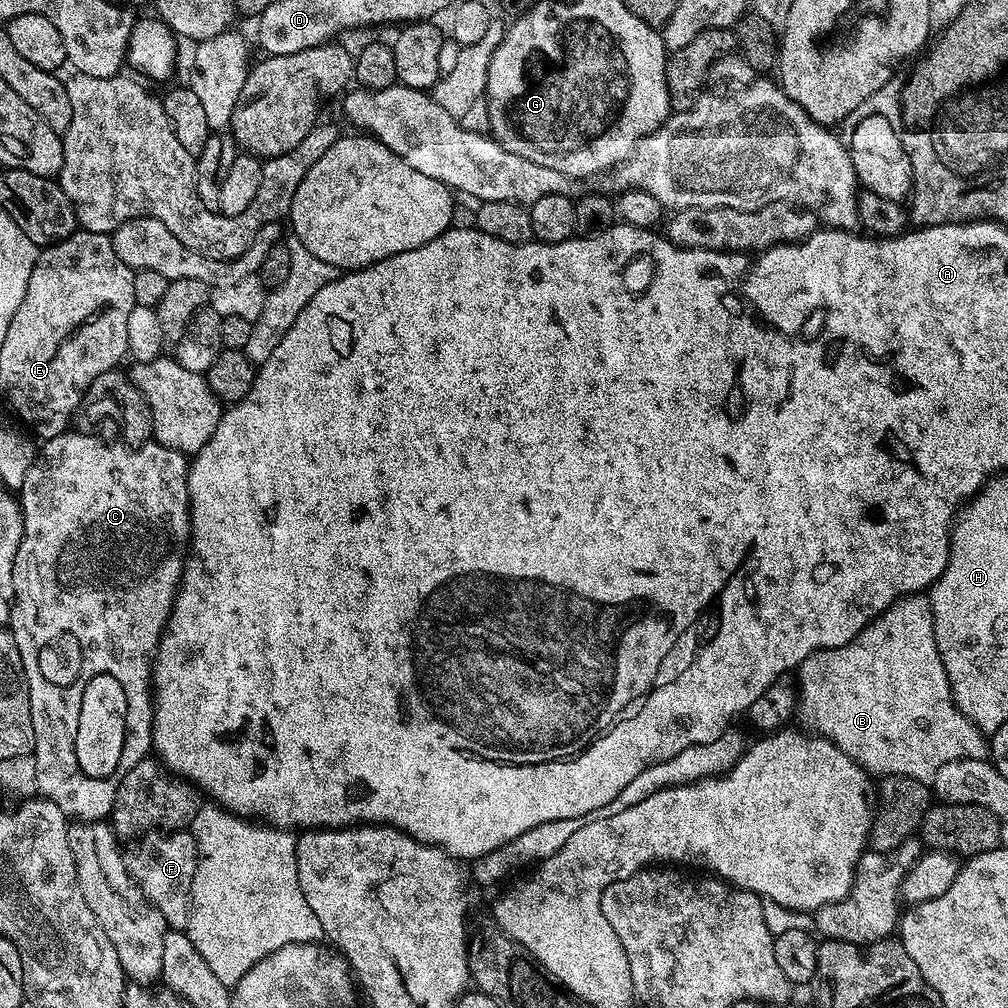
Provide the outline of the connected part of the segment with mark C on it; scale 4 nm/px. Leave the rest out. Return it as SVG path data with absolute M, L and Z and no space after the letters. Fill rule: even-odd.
M75 430L43 441L36 459L32 461L32 468L24 476L20 492L24 509L24 537L14 564L15 607L18 609L18 620L20 616L20 624L28 635L28 641L25 639L20 645L20 653L28 679L30 710L36 731L36 787L43 799L54 801L65 816L80 822L100 822L111 817L122 778L126 778L126 774L130 774L130 770L134 770L136 763L145 759L153 747L154 688L150 681L154 676L154 657L180 591L186 569L186 553L192 538L188 499L189 457L170 446L155 442L139 446L115 443L107 444L96 436L87 436Z

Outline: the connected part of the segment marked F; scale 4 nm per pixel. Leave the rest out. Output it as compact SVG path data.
M153 830L145 832L133 844L136 845L124 853L128 872L143 890L145 898L160 911L169 929L187 929L192 913L196 862L200 858L195 836L188 830Z

